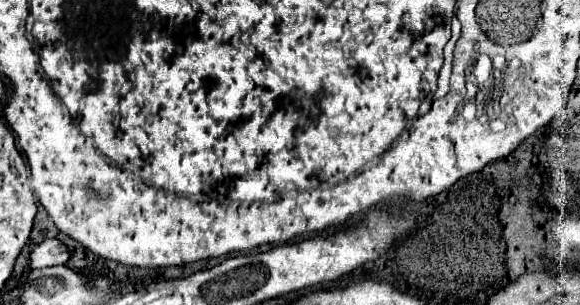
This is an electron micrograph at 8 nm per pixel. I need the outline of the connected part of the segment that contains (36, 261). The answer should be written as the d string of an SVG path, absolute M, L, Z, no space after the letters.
M47 239L47 241L43 241L41 245L37 245L33 249L29 265L33 269L53 267L53 265L65 265L71 259L71 253L73 253L73 249L69 249L59 239Z

